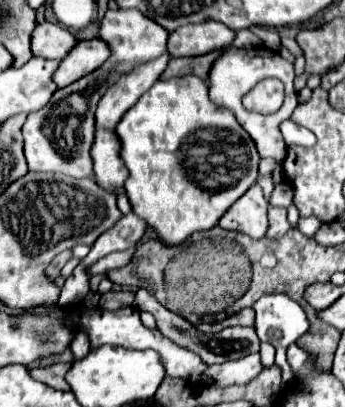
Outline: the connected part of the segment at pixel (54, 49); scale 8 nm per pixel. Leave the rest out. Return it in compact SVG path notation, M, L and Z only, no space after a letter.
M38 24L32 32L32 54L46 60L62 60L76 44L76 38L58 24Z

